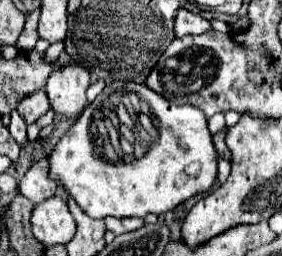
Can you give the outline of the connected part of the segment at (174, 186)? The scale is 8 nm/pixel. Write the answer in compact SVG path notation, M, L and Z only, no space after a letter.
M127 82L124 90L143 97L151 105L151 113L155 113L155 121L159 121L159 141L155 145L151 145L141 159L127 161L127 163L124 160L111 163L105 161L99 153L95 152L95 145L91 133L89 133L89 125L91 125L92 112L101 108L103 104L101 95L83 110L81 117L75 121L75 125L59 139L59 143L53 147L53 151L49 155L51 177L57 177L59 183L67 187L69 195L93 219L103 219L107 215L113 215L113 217L145 217L147 213L161 215L161 213L173 211L177 205L181 205L189 197L209 191L217 179L219 153L213 145L211 131L207 129L207 117L201 109L195 109L191 105L175 105L173 101L167 101L159 93L147 89L145 83Z

